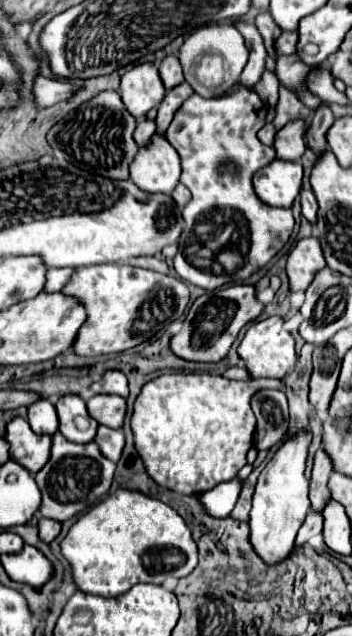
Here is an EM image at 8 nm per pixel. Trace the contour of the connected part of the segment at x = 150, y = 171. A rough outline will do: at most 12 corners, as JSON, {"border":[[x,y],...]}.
{"border":[[164,136],[140,148],[130,180],[144,192],[172,194],[180,158]]}

